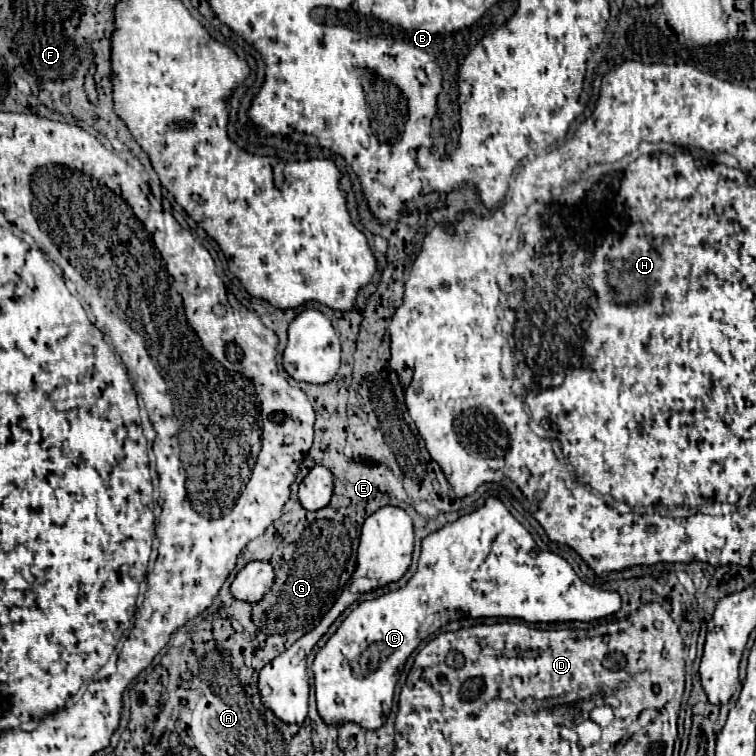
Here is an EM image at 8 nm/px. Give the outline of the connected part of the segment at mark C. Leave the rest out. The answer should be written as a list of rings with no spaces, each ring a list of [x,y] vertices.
[[[489,498],[486,500],[485,506],[467,514],[467,516],[461,516],[457,522],[453,524],[445,524],[441,530],[433,532],[431,536],[427,536],[421,544],[421,558],[419,558],[419,568],[417,572],[413,574],[413,578],[399,590],[395,592],[387,592],[371,602],[361,602],[345,620],[343,624],[337,628],[337,632],[327,640],[327,644],[315,654],[315,662],[313,662],[313,676],[315,676],[315,694],[317,694],[317,710],[321,714],[321,718],[327,722],[327,724],[341,724],[341,722],[355,722],[359,724],[361,728],[365,730],[377,730],[381,724],[383,724],[383,718],[389,714],[391,710],[391,702],[393,702],[393,692],[395,692],[395,684],[401,676],[401,670],[407,662],[407,658],[411,656],[411,652],[419,646],[421,640],[425,640],[427,636],[431,636],[433,632],[437,632],[441,626],[445,626],[453,616],[455,612],[463,612],[471,618],[519,618],[519,620],[525,620],[525,622],[531,622],[531,624],[537,624],[537,622],[545,622],[545,624],[553,624],[553,622],[593,622],[593,620],[599,620],[599,618],[607,618],[611,614],[617,614],[619,608],[621,608],[621,596],[617,592],[603,592],[599,588],[591,588],[589,584],[585,584],[583,580],[579,580],[579,576],[573,572],[573,568],[561,558],[561,556],[552,553],[550,551],[540,551],[535,558],[531,556],[531,550],[533,550],[535,542],[531,538],[531,534],[513,518],[513,514],[505,508],[505,504],[497,498]]]

